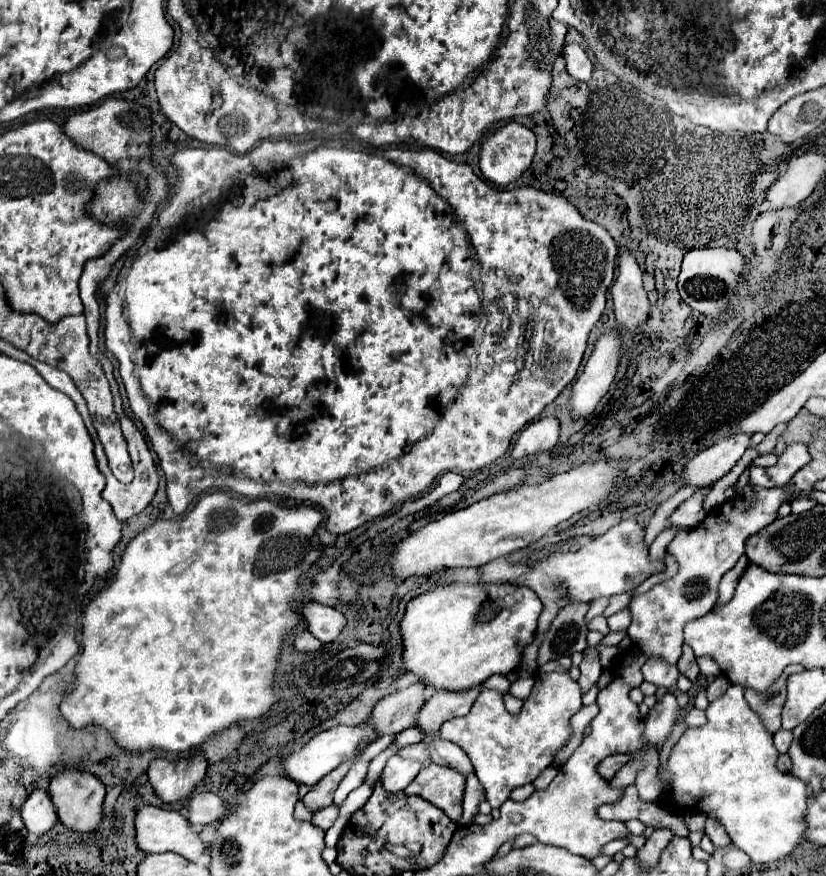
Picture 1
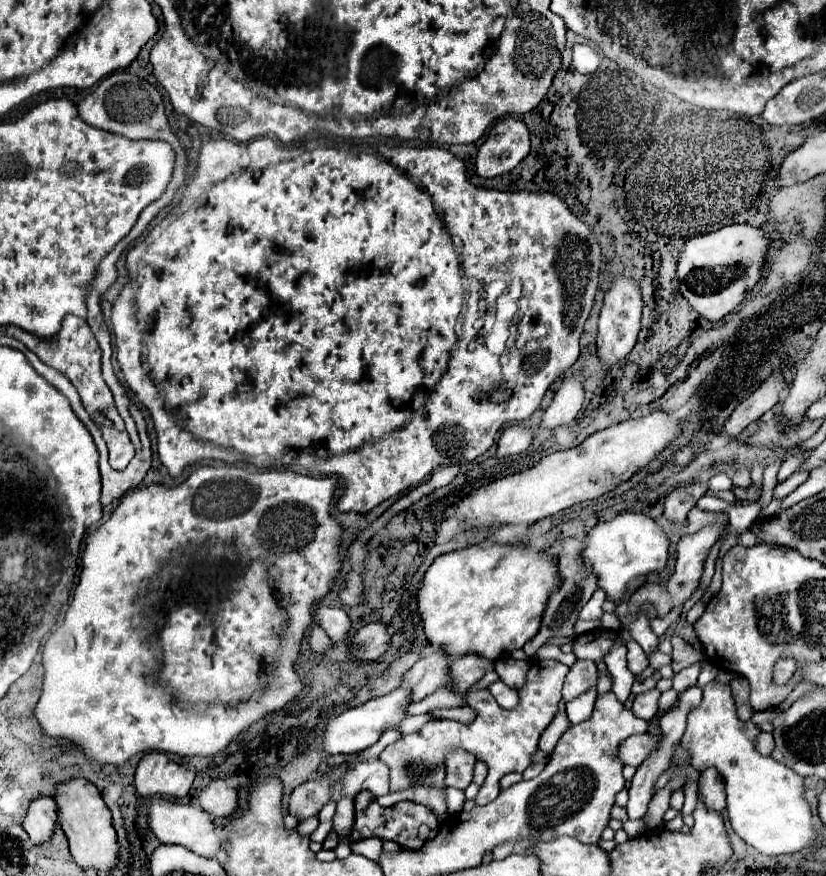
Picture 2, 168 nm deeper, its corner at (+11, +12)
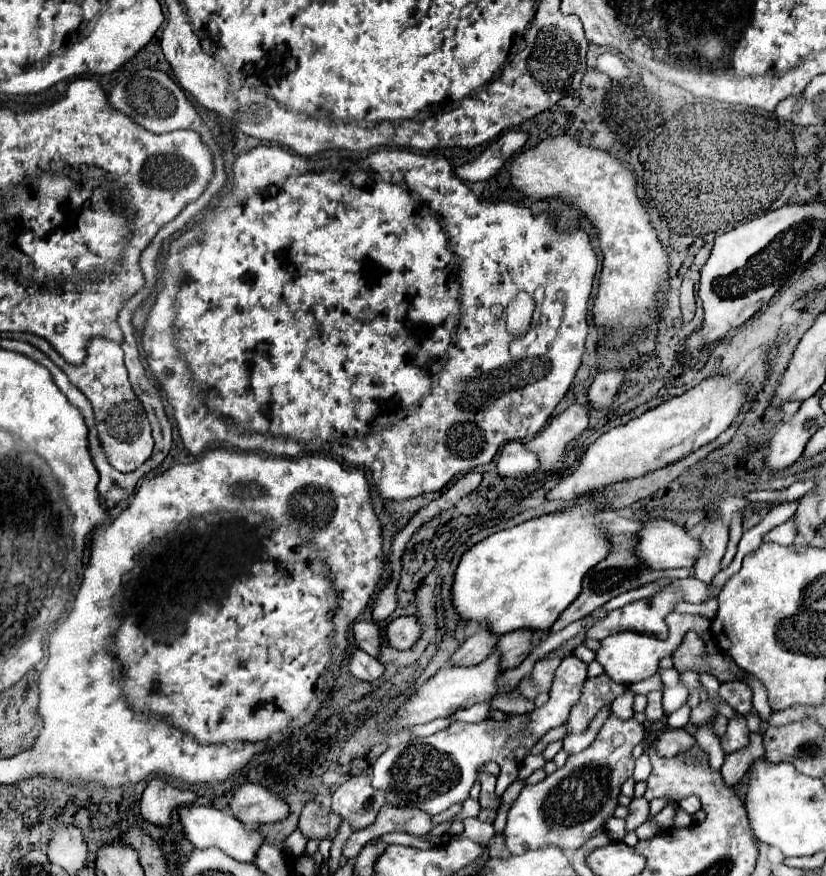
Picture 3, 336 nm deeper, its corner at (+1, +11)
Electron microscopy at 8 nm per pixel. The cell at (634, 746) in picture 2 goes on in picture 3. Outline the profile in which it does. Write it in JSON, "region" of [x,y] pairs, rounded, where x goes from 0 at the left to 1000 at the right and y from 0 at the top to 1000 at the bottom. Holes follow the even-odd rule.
{"region":[[[808,833],[795,840],[791,856],[803,865],[815,865],[841,849],[841,842],[832,833]]]}

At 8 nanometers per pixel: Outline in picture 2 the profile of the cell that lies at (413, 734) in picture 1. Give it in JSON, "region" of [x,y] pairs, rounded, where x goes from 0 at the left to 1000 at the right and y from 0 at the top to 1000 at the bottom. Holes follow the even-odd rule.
{"region":[[[569,807],[553,808],[529,808],[519,813],[527,820],[531,821],[548,821],[559,825],[569,825],[576,818],[576,813]]]}

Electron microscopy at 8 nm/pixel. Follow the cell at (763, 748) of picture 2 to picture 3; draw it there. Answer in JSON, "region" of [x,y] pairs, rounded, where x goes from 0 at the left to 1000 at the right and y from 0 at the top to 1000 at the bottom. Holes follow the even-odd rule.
{"region":[[[914,836],[907,840],[909,849],[885,863],[878,863],[878,872],[873,874],[873,886],[880,897],[892,897],[900,886],[904,884],[907,874],[912,868],[926,863],[926,852],[924,852],[924,836]]]}

